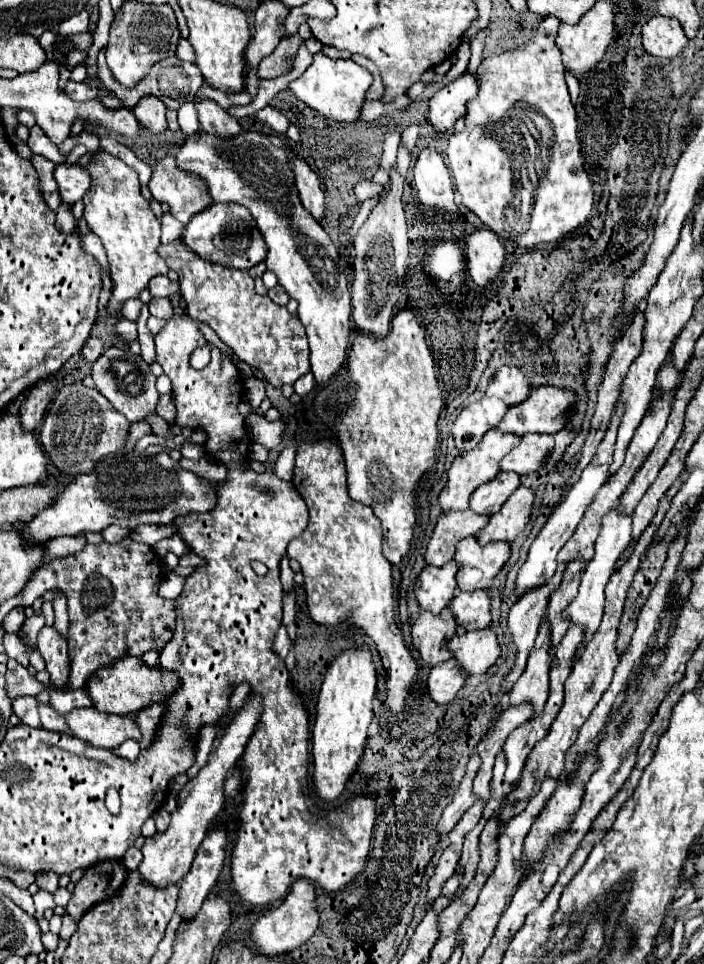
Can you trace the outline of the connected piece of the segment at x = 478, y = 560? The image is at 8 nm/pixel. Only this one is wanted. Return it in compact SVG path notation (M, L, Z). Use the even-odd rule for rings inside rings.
M475 537L463 539L457 547L455 561L463 563L459 571L459 589L461 591L477 591L489 589L497 573L511 557L511 545L503 541L491 541L487 545L479 545Z

